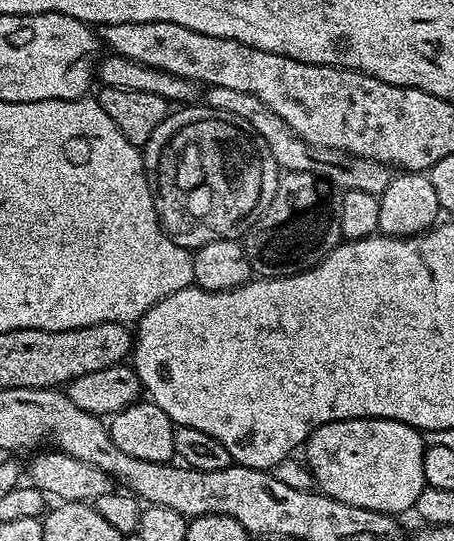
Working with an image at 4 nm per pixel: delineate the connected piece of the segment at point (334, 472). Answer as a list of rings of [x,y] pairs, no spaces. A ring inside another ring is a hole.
[[[341,419],[328,425],[320,425],[304,444],[306,459],[310,462],[310,471],[314,474],[317,490],[323,495],[332,497],[344,505],[352,505],[356,509],[372,509],[376,513],[384,513],[402,517],[405,511],[413,512],[418,505],[420,493],[426,490],[424,477],[424,453],[427,444],[422,443],[423,432],[417,427],[409,427],[407,423],[391,419]]]

